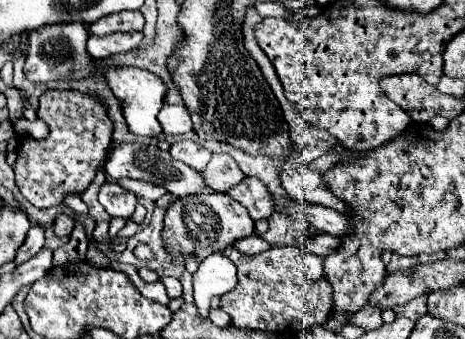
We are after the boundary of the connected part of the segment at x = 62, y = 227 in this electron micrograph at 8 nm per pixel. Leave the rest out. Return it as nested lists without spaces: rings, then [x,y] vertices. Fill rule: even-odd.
[[[59,215],[59,217],[55,219],[53,231],[55,231],[57,237],[67,237],[67,235],[71,235],[73,229],[75,229],[75,221],[73,221],[73,217],[69,217],[69,215]]]

